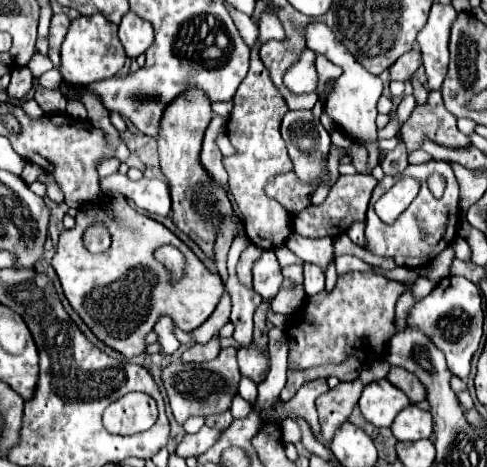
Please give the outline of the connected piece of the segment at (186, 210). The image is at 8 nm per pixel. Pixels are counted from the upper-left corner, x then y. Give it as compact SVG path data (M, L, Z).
M193 87L185 91L183 95L179 95L177 99L173 99L173 103L165 107L161 123L159 123L159 139L157 139L161 171L169 179L169 191L173 199L171 219L209 257L213 257L215 223L219 223L219 215L233 211L227 193L219 191L219 187L211 183L211 177L207 175L207 171L203 171L199 163L199 147L201 147L205 129L209 127L211 119L213 119L211 101L201 89Z

